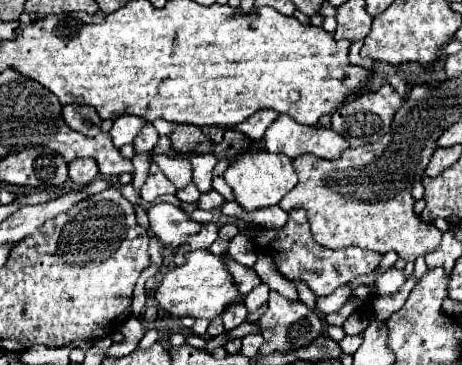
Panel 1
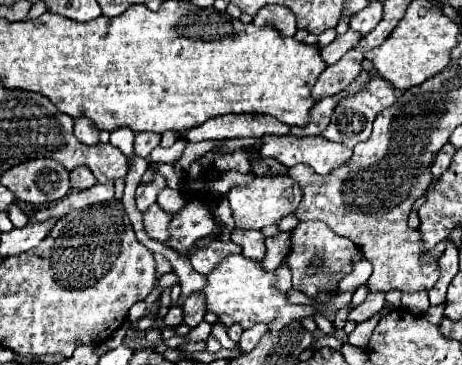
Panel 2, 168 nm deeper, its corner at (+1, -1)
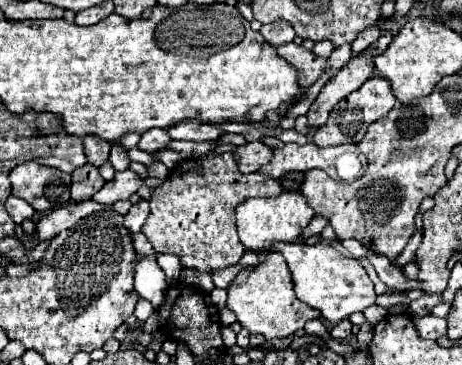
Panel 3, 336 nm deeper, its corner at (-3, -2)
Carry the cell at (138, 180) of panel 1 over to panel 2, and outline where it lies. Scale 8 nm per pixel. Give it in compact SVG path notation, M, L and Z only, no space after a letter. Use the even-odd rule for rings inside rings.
M178 138L171 148L163 148L158 146L153 149L150 154L151 162L161 162L167 164L176 163L183 155L187 141L183 138Z

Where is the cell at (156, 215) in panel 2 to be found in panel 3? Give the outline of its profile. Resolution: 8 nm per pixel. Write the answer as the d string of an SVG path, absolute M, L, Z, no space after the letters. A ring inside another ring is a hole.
M230 152L208 154L194 160L182 160L162 186L154 188L150 196L150 216L142 226L142 234L150 240L156 252L174 254L184 268L198 272L220 270L232 266L244 254L236 232L234 208L250 196L276 196L282 192L278 180L238 172Z

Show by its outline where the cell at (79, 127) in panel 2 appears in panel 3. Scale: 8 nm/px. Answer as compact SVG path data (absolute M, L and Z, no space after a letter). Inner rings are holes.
M84 136L84 152L90 164L102 166L110 154L110 142L98 140L98 136Z

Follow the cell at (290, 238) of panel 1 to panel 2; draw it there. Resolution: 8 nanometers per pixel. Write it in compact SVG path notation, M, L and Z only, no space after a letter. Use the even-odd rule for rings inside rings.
M322 221L300 223L292 231L292 251L288 255L294 289L302 291L308 297L314 297L320 289L334 285L336 281L340 281L344 275L348 275L352 271L352 255L354 253L360 253L358 247L354 247L354 243L350 243L346 237L338 237L326 223L322 223ZM316 255L320 255L324 259L324 271L320 271L318 275L306 275L306 267L310 265L310 259L314 259Z

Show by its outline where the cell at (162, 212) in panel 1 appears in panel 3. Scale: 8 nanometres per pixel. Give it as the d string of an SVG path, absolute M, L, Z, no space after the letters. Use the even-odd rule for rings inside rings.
M302 242L274 244L274 252L280 252L286 258L288 268L294 278L296 296L304 304L320 310L328 322L340 322L340 320L348 318L352 312L366 310L376 300L374 284L368 278L362 264L354 258L344 256L330 242L318 242L314 246L308 246Z

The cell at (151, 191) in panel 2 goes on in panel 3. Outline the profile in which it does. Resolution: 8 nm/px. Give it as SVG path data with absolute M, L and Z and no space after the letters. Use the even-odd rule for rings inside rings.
M140 198L140 202L134 204L130 208L130 212L124 216L124 226L132 234L138 234L140 228L142 228L142 224L144 224L144 220L148 218L148 214L150 214L150 202L146 198Z

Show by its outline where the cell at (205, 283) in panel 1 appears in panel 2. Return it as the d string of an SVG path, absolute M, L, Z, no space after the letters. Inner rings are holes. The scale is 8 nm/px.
M242 253L226 257L210 275L208 275L208 285L202 289L206 295L208 311L218 315L218 321L224 323L226 327L238 323L244 329L254 327L256 323L266 323L272 331L280 331L288 327L292 321L302 321L306 317L314 317L318 323L318 329L322 333L334 333L334 325L316 309L304 307L304 305L294 305L286 299L286 293L276 287L276 273L274 271L264 271L262 263L256 259L250 259Z

